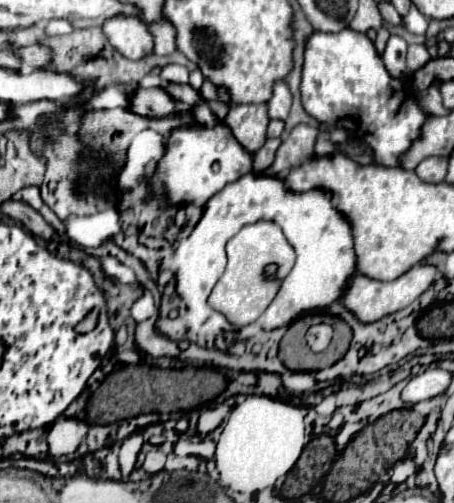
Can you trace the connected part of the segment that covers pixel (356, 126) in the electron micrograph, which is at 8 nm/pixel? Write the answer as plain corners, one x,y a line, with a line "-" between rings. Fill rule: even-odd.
350,27
338,33
314,31
306,39
300,95
308,115
316,117
320,123
326,123
328,127
344,127
356,139
372,147
376,161
386,167
396,167
400,153
408,149
408,145
412,143
412,137
420,133
420,125
426,121
426,113
420,109
414,93
410,93
410,83
406,79
390,77
388,71
384,69
382,59
374,51
374,43
364,33
356,33

